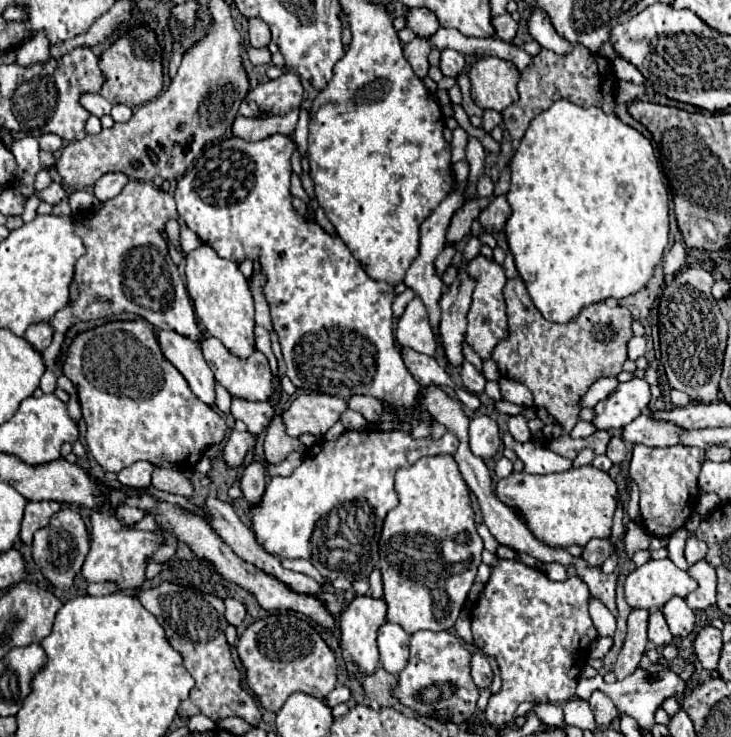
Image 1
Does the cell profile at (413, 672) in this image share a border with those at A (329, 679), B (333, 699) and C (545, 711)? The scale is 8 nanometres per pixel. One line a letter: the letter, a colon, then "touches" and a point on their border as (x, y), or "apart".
A: apart
B: apart
C: apart

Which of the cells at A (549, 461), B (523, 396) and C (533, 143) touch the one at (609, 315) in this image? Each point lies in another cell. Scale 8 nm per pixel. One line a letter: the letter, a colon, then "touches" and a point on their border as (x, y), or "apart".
A: touches (559, 454)
B: touches (522, 384)
C: touches (542, 314)

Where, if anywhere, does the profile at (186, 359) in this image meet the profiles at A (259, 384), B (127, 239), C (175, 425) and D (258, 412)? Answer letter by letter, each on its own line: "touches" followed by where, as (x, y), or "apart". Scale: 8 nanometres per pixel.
A: touches (206, 362)
B: touches (180, 334)
C: touches (179, 372)
D: apart

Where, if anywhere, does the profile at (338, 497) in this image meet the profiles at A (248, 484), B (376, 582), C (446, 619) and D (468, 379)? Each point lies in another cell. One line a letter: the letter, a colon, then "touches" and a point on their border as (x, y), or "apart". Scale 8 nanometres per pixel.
A: touches (261, 496)
B: touches (370, 571)
C: touches (397, 496)
D: apart

